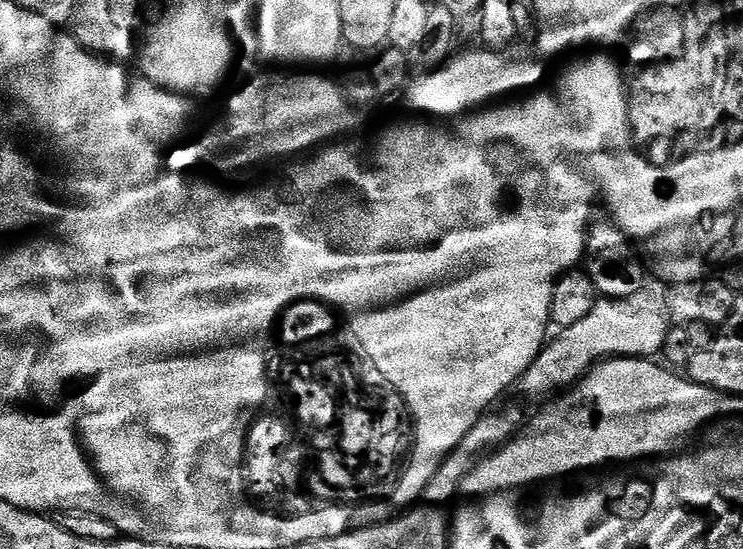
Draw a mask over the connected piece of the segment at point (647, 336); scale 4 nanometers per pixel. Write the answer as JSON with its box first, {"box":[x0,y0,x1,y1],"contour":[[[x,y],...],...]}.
{"box":[518,290,670,401],"contour":[[[645,290],[629,300],[597,299],[589,317],[563,329],[557,340],[552,338],[547,341],[546,347],[521,378],[518,391],[528,400],[543,401],[571,389],[591,368],[609,358],[655,357],[666,342],[670,321],[667,306],[650,292]]]}

